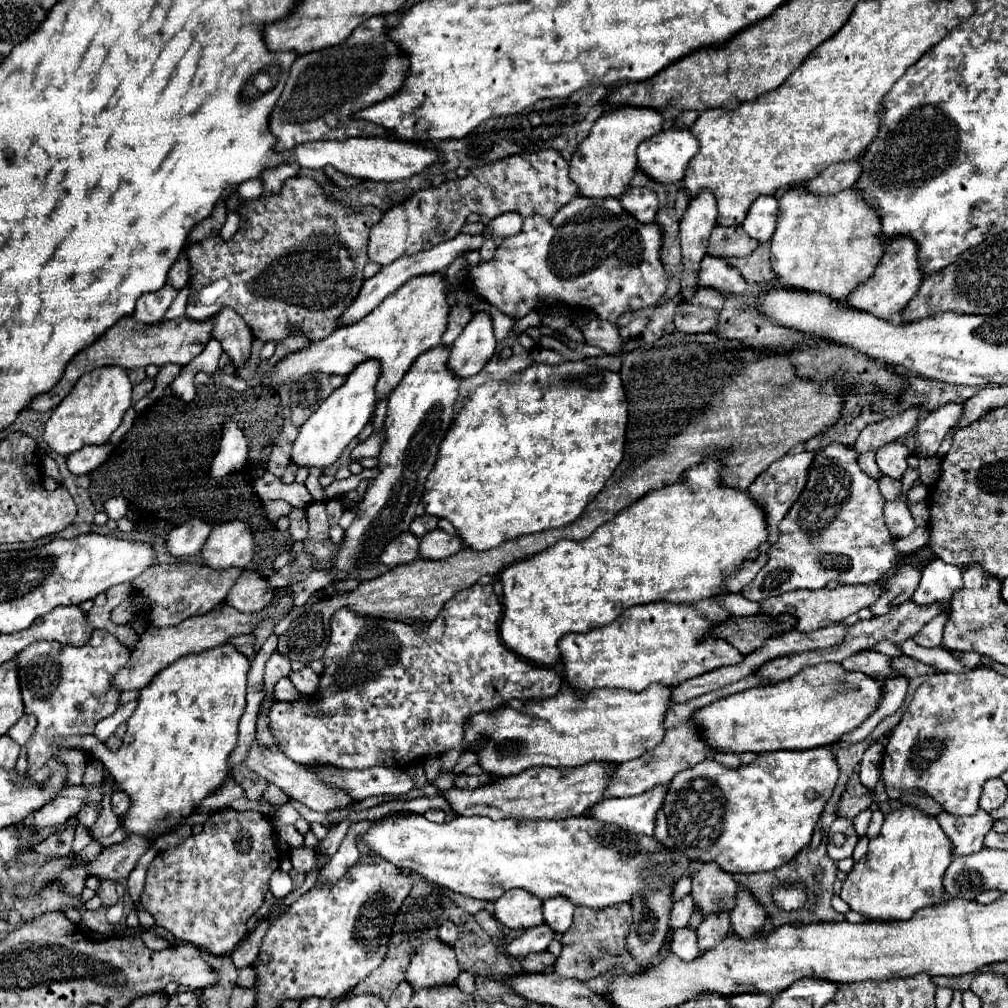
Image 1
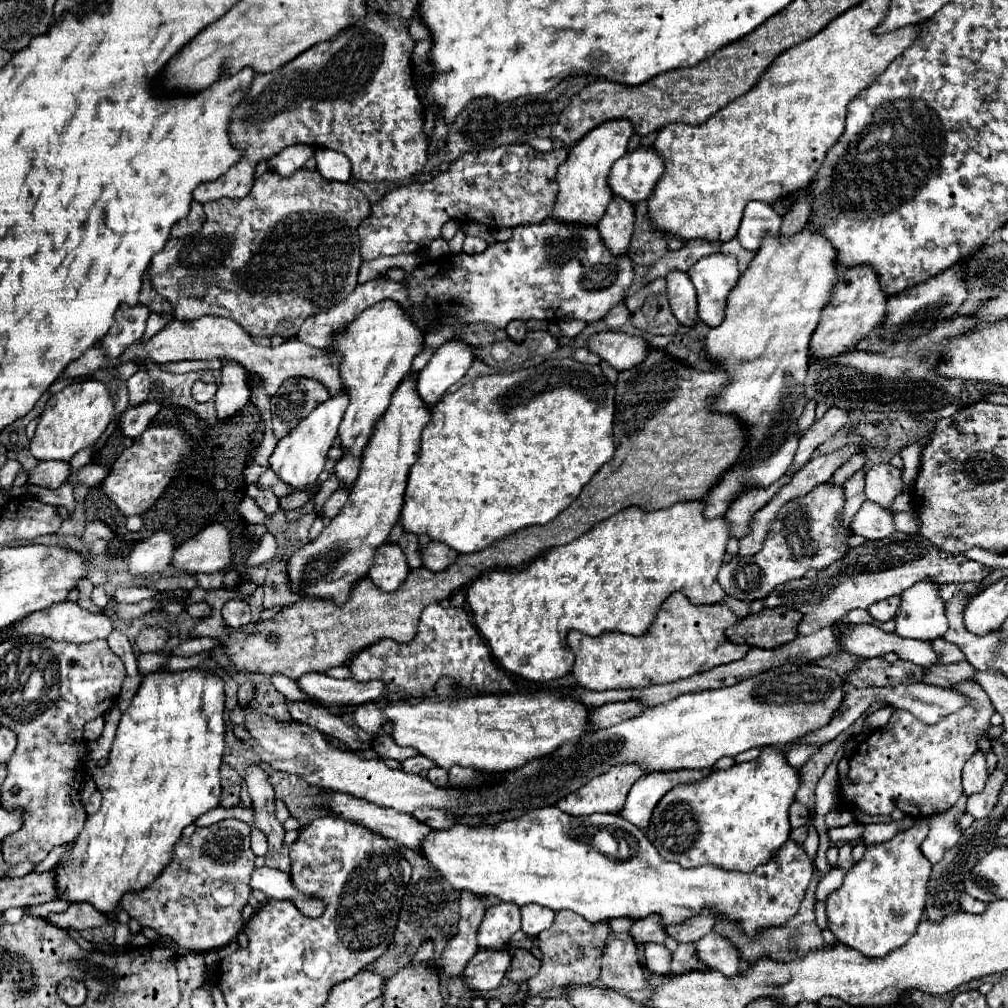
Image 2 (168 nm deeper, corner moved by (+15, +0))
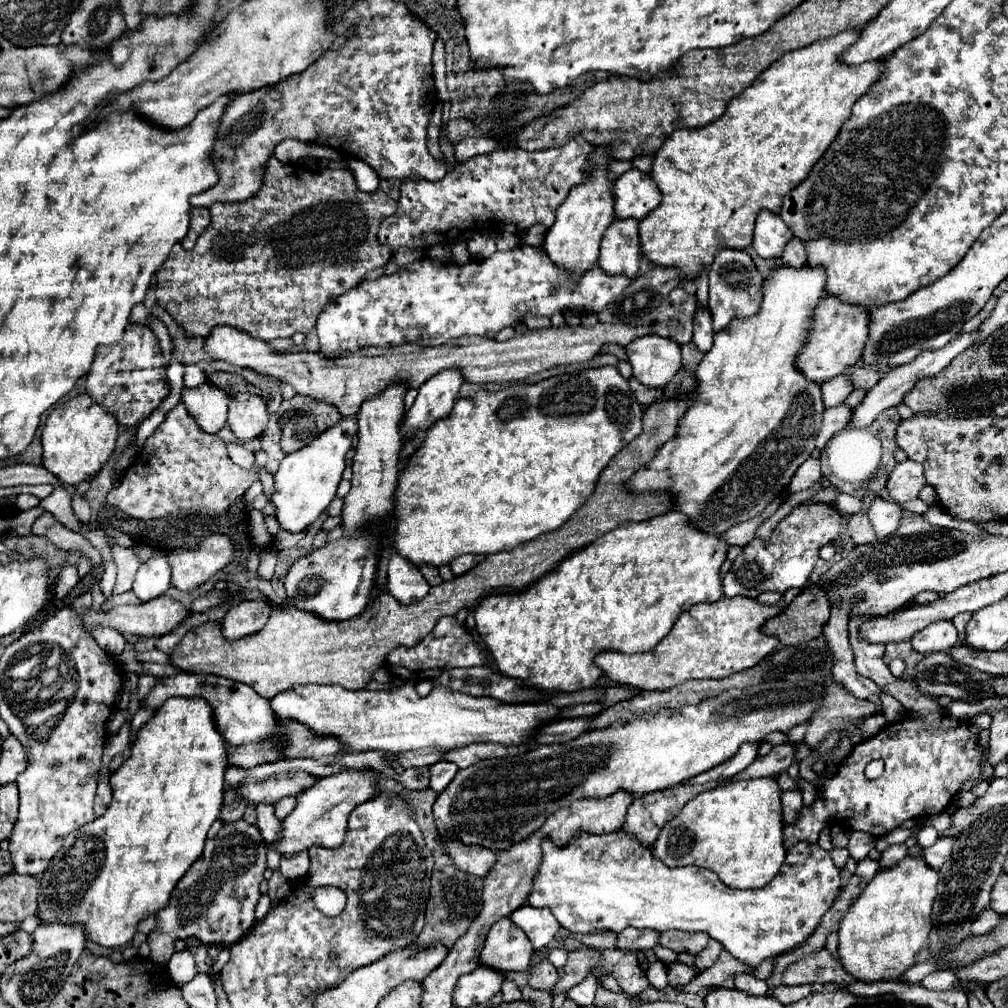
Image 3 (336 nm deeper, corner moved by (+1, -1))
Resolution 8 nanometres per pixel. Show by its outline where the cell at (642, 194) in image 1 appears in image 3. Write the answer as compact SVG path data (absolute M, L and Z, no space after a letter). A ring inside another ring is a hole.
M625 218L615 220L603 240L599 266L607 274L625 274L629 278L637 276L641 260L641 242L639 242L639 220Z

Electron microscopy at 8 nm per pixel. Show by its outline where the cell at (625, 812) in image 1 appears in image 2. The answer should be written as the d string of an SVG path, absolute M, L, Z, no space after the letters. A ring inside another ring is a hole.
M667 771L667 773L651 773L643 775L639 781L633 783L627 803L623 811L619 813L623 819L631 821L639 829L645 829L649 825L651 813L655 805L661 801L661 797L671 791L677 785L689 785L689 783L699 783L705 777L709 777L711 771Z

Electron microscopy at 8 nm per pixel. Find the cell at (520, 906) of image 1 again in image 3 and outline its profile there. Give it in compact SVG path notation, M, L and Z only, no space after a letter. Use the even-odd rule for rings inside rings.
M511 918L497 920L485 940L481 952L481 964L499 968L503 972L525 972L531 964L533 946L529 938L511 922Z

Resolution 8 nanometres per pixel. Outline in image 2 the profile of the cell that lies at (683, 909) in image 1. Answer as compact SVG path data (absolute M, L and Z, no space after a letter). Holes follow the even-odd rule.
M649 915L645 919L635 921L629 933L633 935L635 943L663 943L667 939L663 925L661 925L661 917L657 915Z

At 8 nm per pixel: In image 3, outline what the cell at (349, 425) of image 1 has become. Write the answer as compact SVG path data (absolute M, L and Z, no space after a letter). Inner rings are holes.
M343 416L335 426L327 428L323 434L313 438L311 444L303 446L297 452L287 454L281 460L281 466L275 472L275 492L271 496L271 502L277 508L275 516L283 530L301 532L309 528L329 506L341 482L341 474L345 468L345 454L351 448L355 434L357 434L357 416Z

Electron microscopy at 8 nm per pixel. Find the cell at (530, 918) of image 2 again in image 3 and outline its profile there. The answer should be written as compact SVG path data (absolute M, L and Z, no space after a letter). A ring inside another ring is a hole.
M529 904L517 908L511 914L511 920L527 934L535 950L547 946L555 938L557 930L561 928L561 924L555 920L549 908L533 908Z

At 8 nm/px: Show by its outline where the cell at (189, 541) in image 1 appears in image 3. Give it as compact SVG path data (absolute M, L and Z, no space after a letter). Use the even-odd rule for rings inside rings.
M157 552L139 566L133 582L133 592L143 602L147 602L151 598L161 596L169 586L171 586L169 556L165 552Z

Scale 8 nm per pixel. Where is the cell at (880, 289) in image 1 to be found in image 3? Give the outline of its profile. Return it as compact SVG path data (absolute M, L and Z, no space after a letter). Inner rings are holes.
M825 296L815 308L815 328L811 330L807 344L801 348L801 354L797 356L797 366L809 380L815 382L825 382L839 376L861 360L863 348L869 340L869 324L871 314L867 306L849 304L837 296Z

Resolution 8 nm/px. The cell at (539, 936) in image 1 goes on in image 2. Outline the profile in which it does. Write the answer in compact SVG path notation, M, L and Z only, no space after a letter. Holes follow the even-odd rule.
M481 949L473 959L467 963L463 971L465 987L471 991L491 991L499 987L501 979L505 977L505 971L511 963L509 951L489 951Z

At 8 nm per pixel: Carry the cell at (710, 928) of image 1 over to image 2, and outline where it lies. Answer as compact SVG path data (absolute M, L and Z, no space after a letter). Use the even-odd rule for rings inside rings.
M685 943L685 945L679 945L679 949L673 953L671 969L667 975L683 975L687 971L697 969L697 965L699 965L699 959L693 953L693 943Z

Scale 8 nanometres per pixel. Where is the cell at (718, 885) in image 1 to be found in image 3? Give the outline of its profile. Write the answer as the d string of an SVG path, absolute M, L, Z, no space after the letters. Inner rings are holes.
M671 930L671 932L663 932L661 934L661 946L667 946L675 952L691 952L691 954L699 954L707 942L711 938L703 932L679 932L679 930Z

